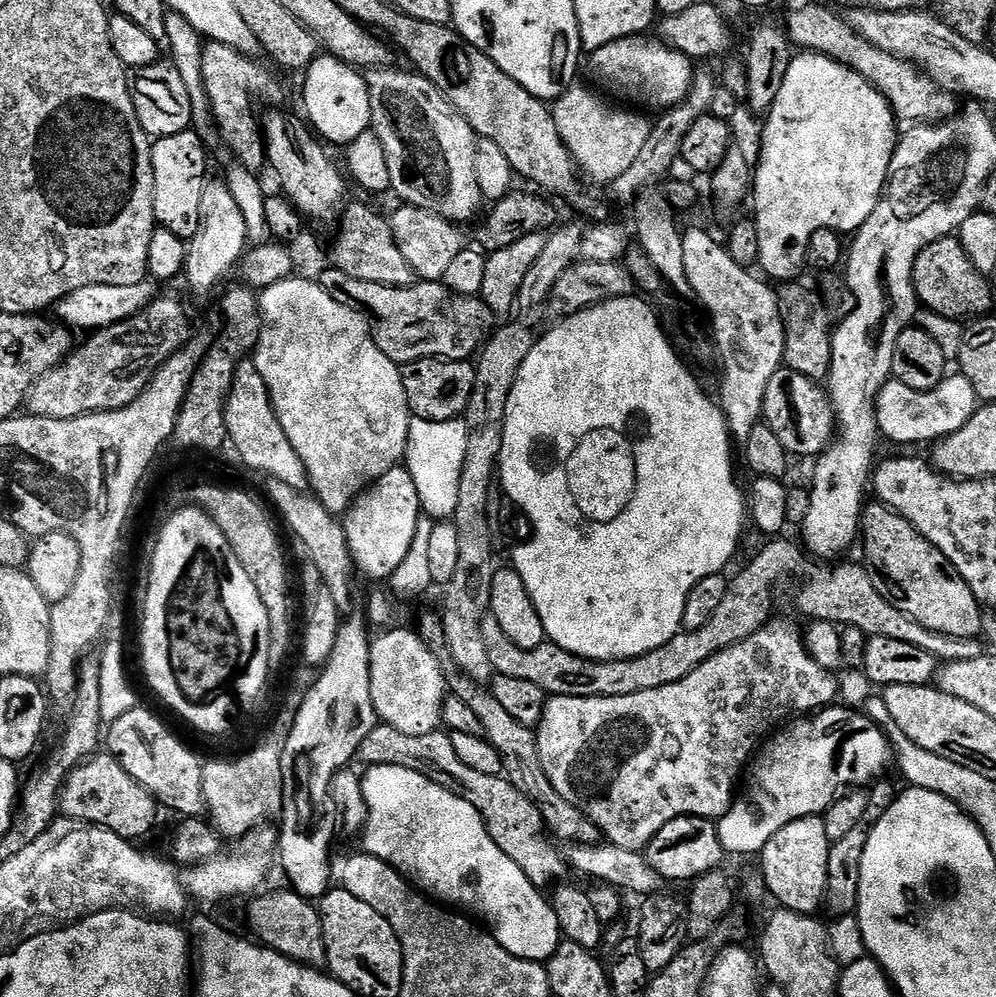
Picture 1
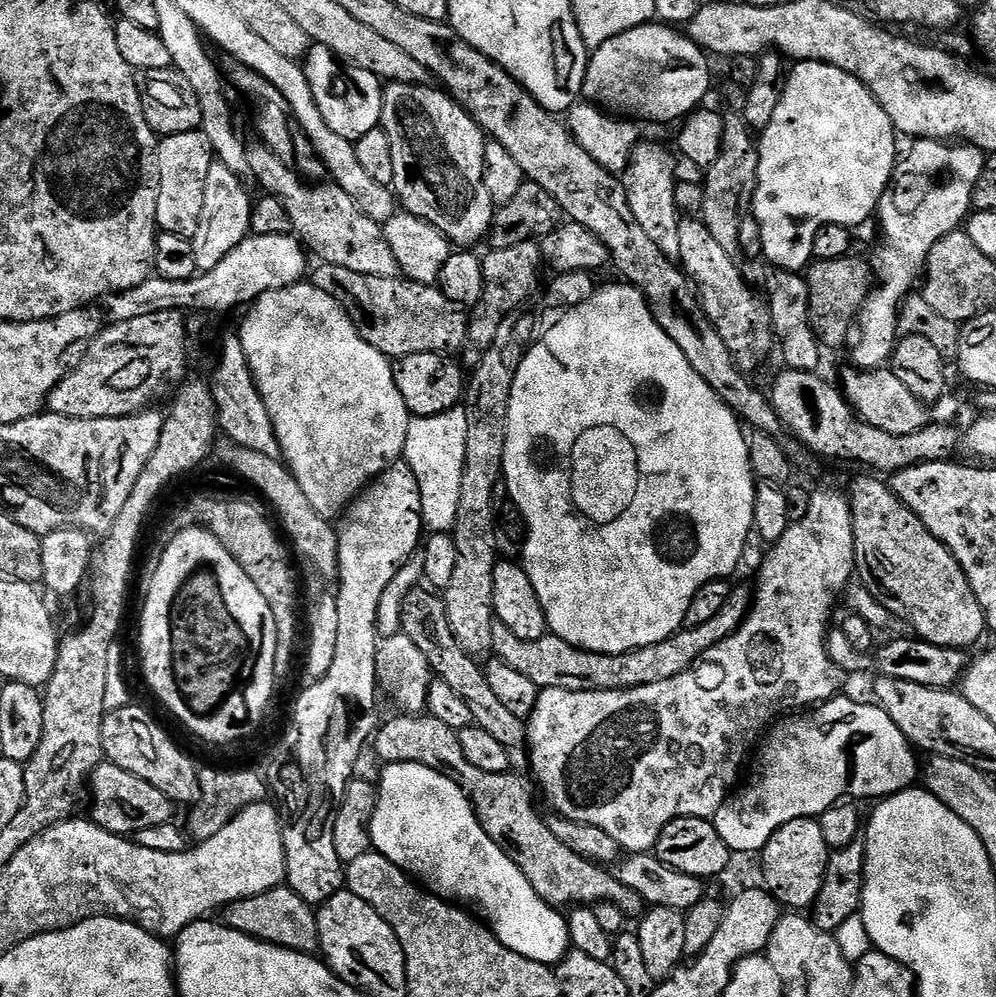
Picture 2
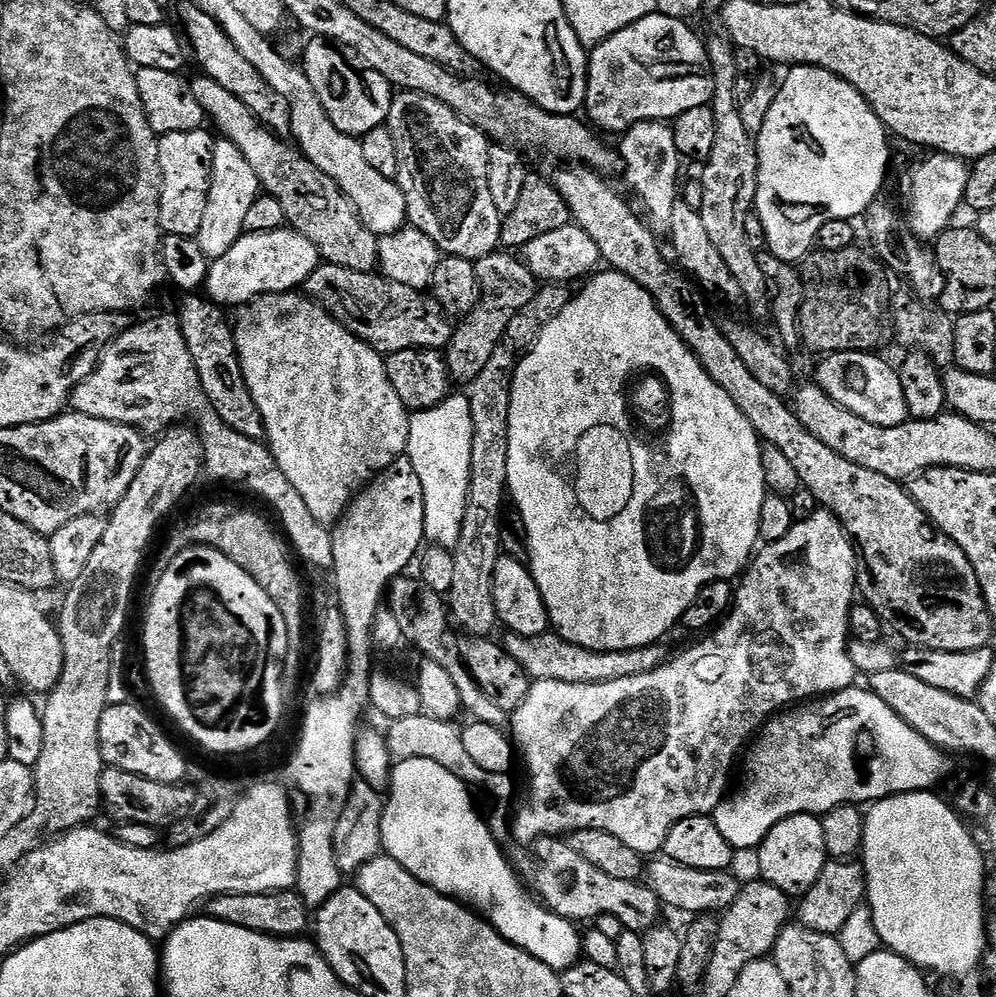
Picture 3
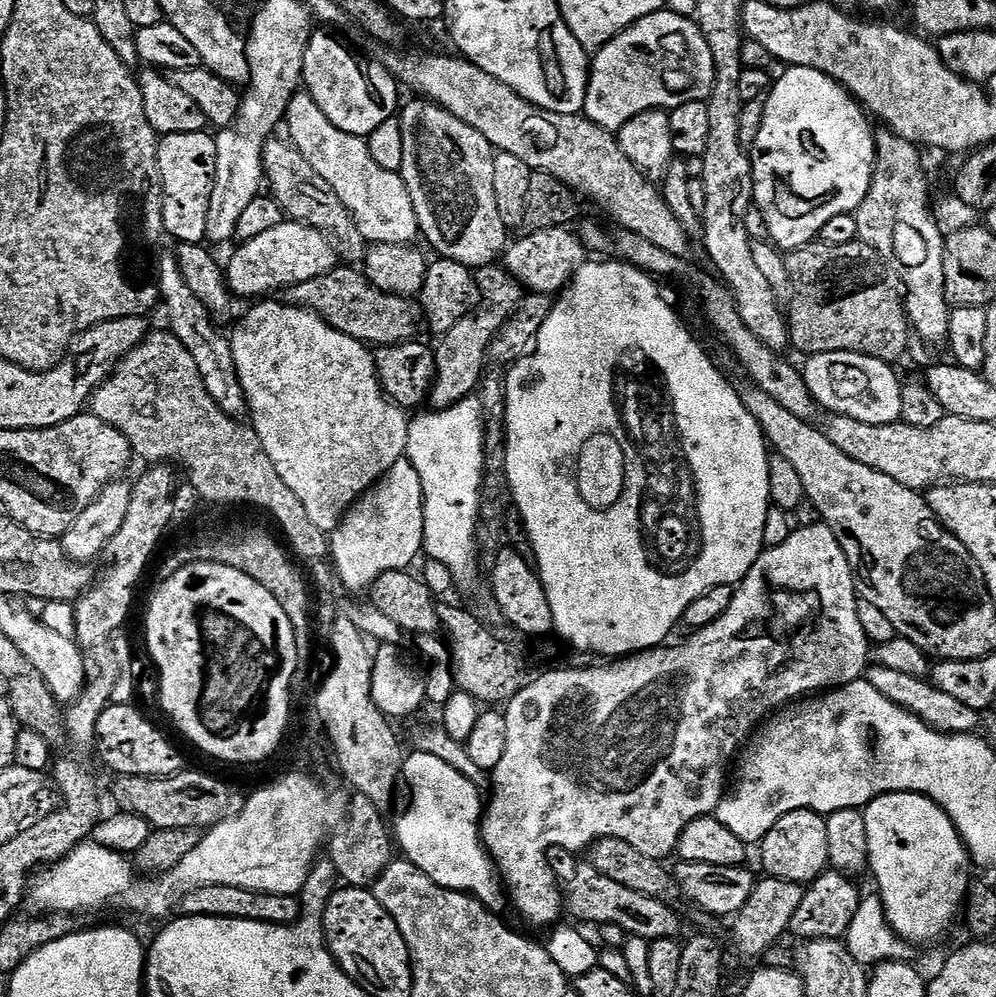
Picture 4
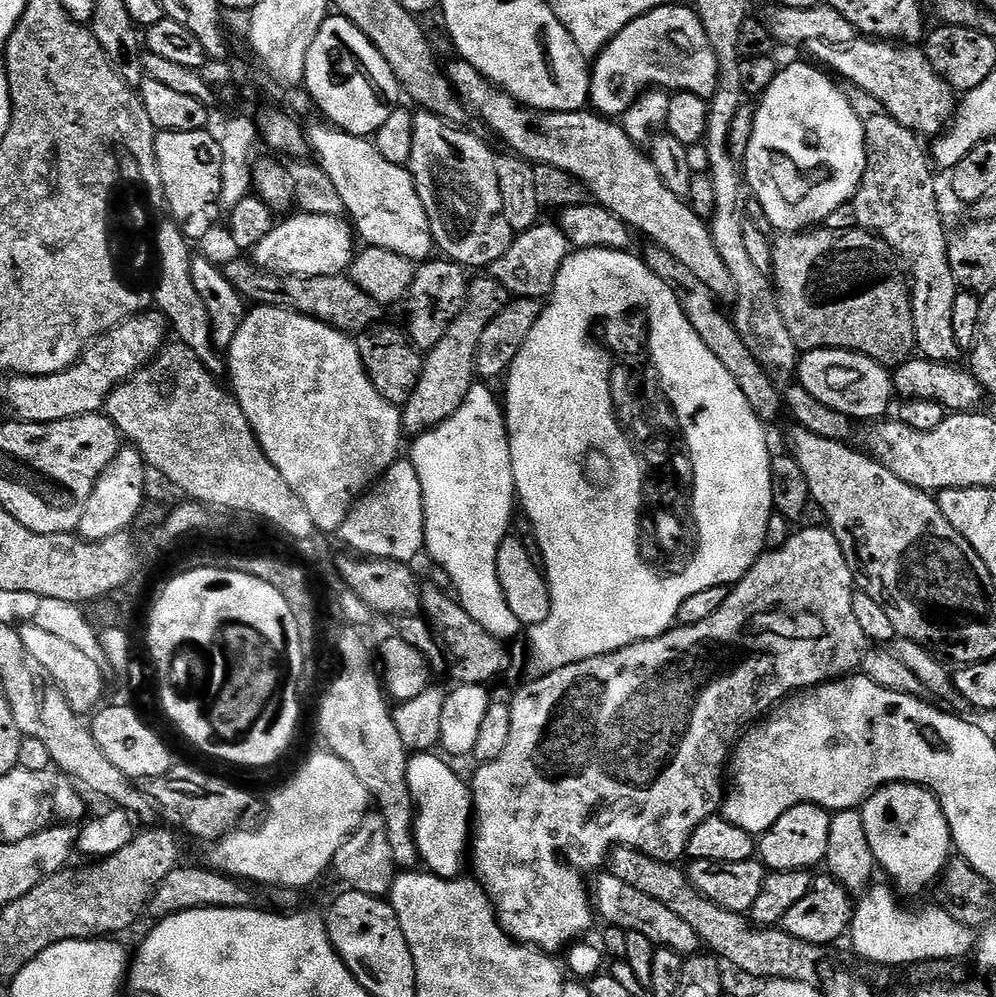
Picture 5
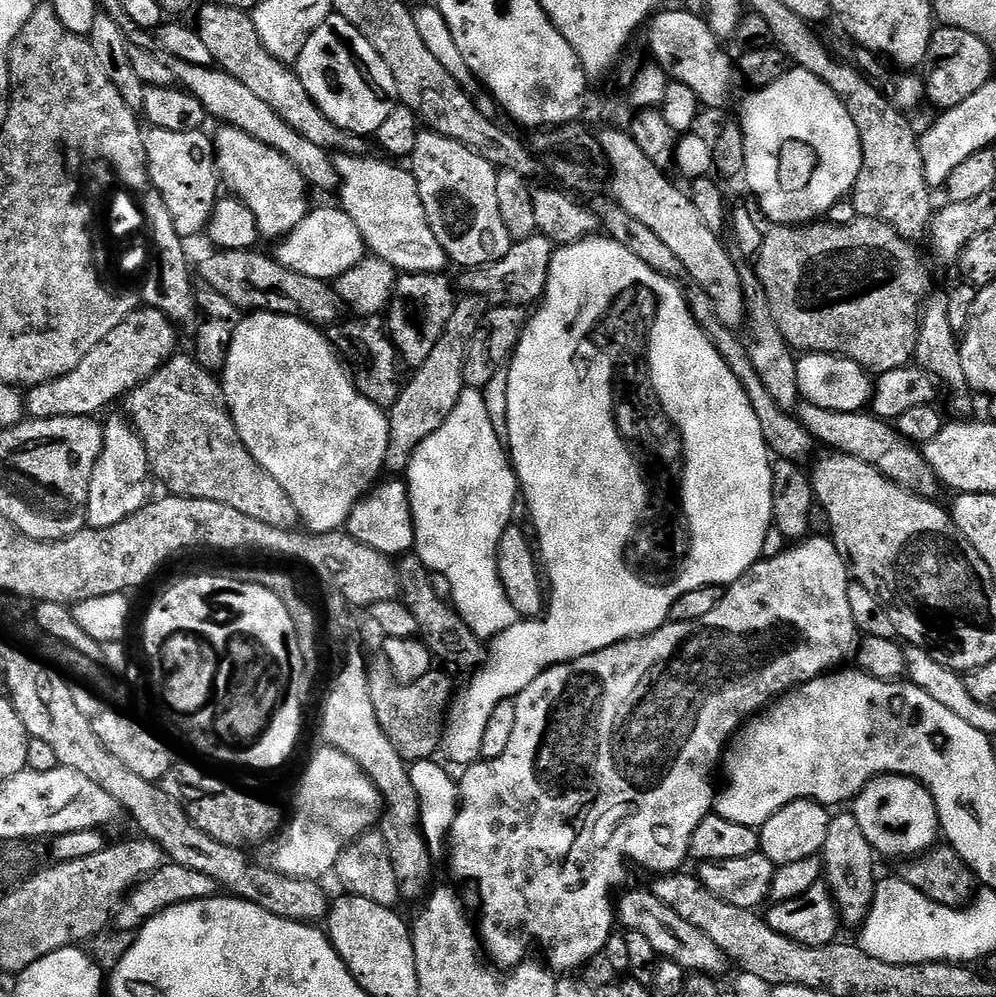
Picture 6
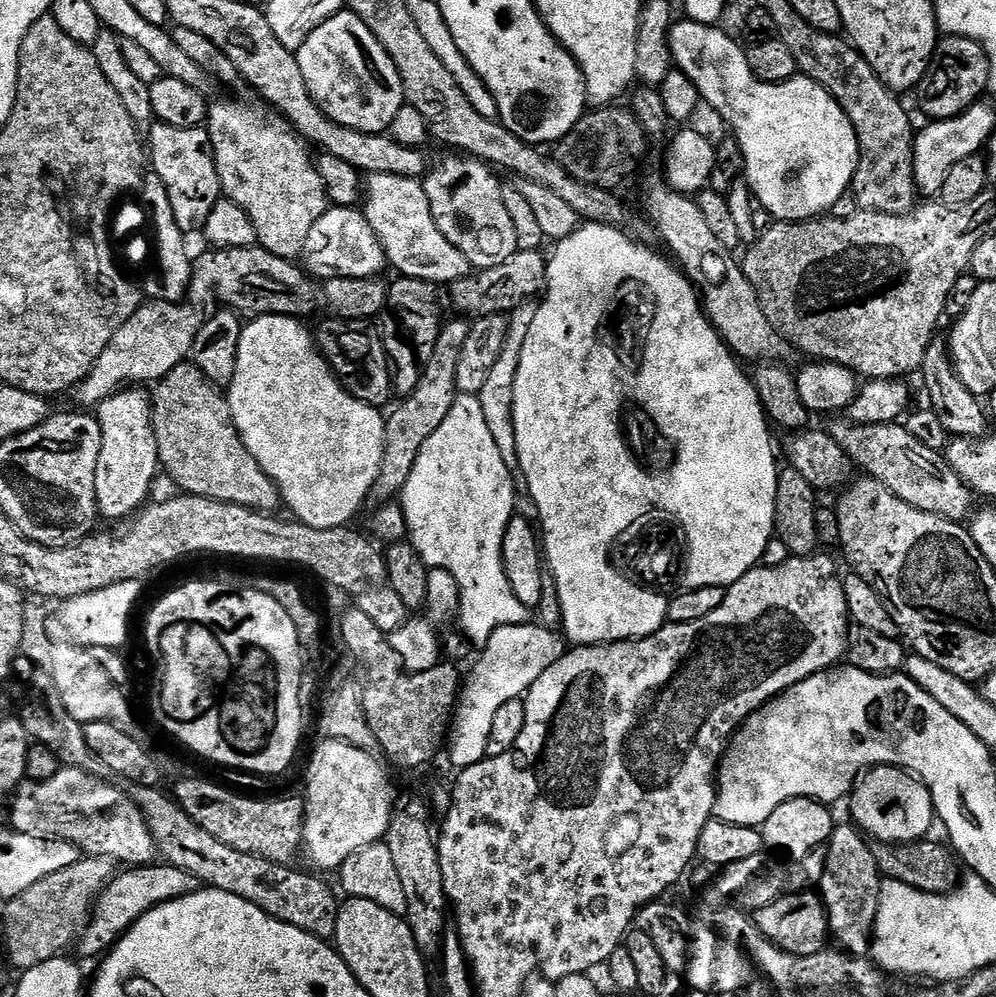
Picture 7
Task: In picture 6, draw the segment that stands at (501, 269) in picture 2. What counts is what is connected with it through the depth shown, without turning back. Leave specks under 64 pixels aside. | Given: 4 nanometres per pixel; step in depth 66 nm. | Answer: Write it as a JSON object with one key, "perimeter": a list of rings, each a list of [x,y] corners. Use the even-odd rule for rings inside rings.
{"perimeter":[[[461,295],[454,314],[450,314],[450,322],[446,322],[446,330],[442,330],[442,338],[438,338],[438,346],[430,350],[430,358],[411,373],[409,380],[407,377],[394,406],[387,413],[388,445],[384,467],[389,473],[407,473],[414,450],[418,450],[418,446],[422,446],[422,442],[426,442],[426,438],[430,438],[430,434],[434,434],[450,414],[454,414],[454,406],[458,406],[458,398],[462,398],[466,387],[466,350],[474,334],[478,334],[478,326],[482,326],[482,318],[488,310],[489,305],[483,296]]]}

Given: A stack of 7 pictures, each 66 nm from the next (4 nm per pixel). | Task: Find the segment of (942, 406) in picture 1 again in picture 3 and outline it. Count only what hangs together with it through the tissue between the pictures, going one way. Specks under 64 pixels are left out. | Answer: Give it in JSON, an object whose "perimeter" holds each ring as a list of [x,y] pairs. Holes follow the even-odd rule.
{"perimeter":[[[834,352],[823,357],[816,368],[815,383],[819,384],[838,406],[874,422],[874,426],[898,426],[910,419],[899,374],[880,354],[870,352]]]}

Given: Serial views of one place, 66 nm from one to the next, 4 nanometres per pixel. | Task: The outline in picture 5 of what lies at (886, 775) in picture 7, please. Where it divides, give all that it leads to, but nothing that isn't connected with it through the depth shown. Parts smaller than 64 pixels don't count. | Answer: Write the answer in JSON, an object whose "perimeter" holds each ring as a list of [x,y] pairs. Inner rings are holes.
{"perimeter":[[[885,784],[862,805],[866,838],[877,865],[896,879],[895,891],[908,896],[916,896],[927,888],[929,891],[935,885],[954,848],[940,801],[928,794],[920,804],[920,795],[921,789],[914,784]]]}

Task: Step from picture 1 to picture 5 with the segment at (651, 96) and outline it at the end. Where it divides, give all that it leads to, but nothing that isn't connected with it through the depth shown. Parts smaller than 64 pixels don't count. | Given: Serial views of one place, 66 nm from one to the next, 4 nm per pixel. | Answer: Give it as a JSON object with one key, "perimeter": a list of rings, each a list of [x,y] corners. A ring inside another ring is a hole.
{"perimeter":[[[670,2],[665,8],[655,8],[631,20],[615,38],[611,40],[599,56],[595,57],[590,68],[588,98],[591,107],[605,118],[620,118],[628,111],[643,92],[653,86],[669,93],[689,92],[695,96],[711,97],[716,91],[716,55],[702,30],[702,22],[691,7],[679,8]]]}

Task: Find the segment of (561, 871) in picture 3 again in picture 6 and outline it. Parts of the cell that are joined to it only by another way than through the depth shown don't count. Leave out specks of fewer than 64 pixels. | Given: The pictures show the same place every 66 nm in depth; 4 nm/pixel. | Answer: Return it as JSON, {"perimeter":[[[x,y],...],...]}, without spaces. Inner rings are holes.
{"perimeter":[[[651,890],[628,892],[621,900],[619,897],[616,919],[621,929],[645,935],[650,946],[654,947],[657,957],[676,962],[686,972],[718,976],[728,966],[727,957],[702,930],[698,930],[698,926],[690,926],[690,922],[683,920],[679,914],[674,914],[674,910],[666,906],[666,902],[654,898]]]}

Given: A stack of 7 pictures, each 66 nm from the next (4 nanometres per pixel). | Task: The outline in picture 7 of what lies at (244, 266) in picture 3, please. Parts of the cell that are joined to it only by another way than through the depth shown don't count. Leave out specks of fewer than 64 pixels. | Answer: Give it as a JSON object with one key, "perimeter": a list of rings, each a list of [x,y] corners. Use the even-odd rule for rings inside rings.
{"perimeter":[[[332,206],[322,214],[322,218],[318,218],[318,222],[314,222],[314,230],[310,230],[310,238],[304,247],[302,264],[320,282],[334,278],[366,278],[371,280],[379,277],[380,271],[386,268],[386,257],[378,234],[374,234],[370,222],[364,217],[363,211],[359,207],[337,208]]]}

